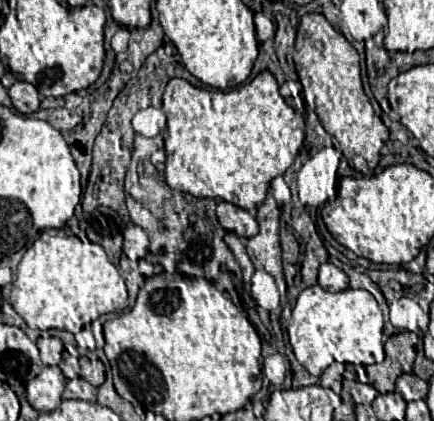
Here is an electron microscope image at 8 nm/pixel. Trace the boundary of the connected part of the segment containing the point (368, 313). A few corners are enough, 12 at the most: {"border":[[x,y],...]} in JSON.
{"border":[[366,290],[298,296],[288,324],[296,360],[312,376],[346,362],[384,360],[382,310]]}

